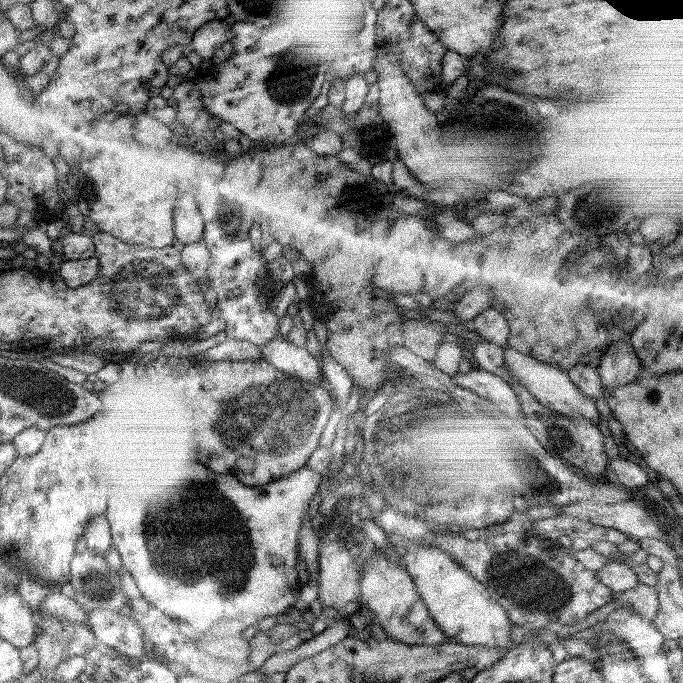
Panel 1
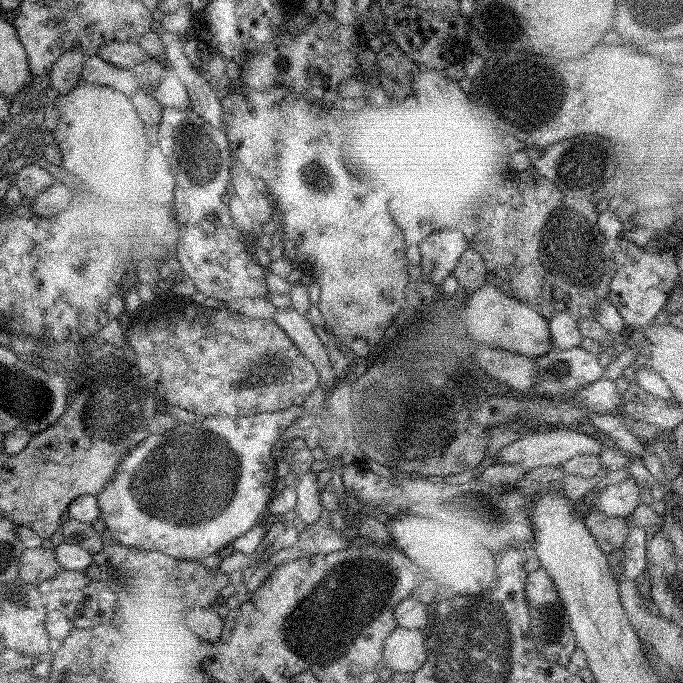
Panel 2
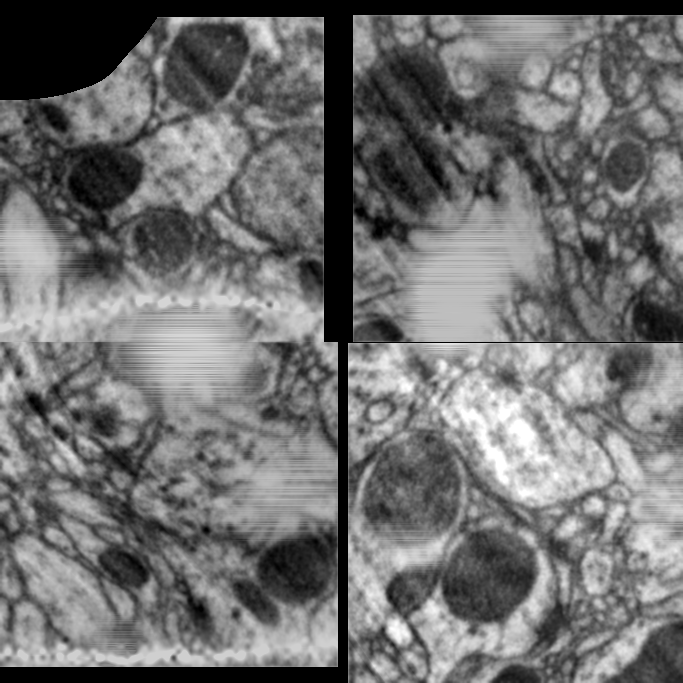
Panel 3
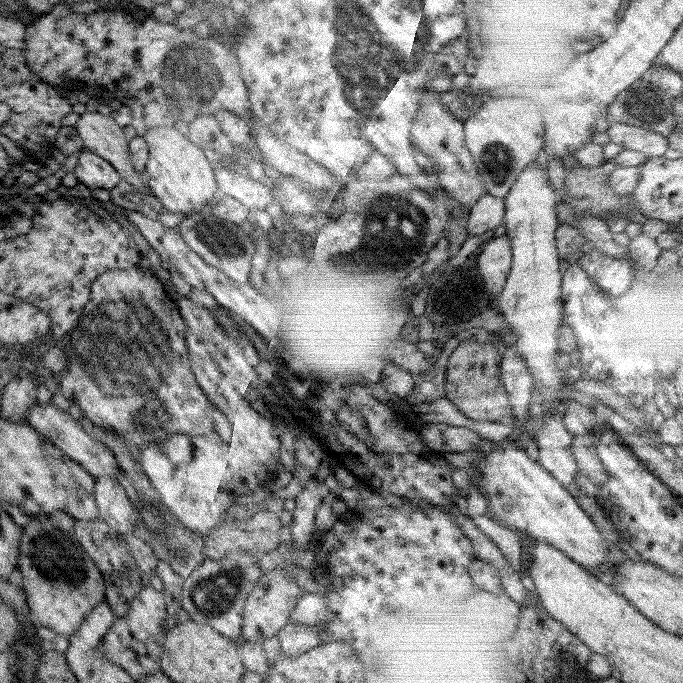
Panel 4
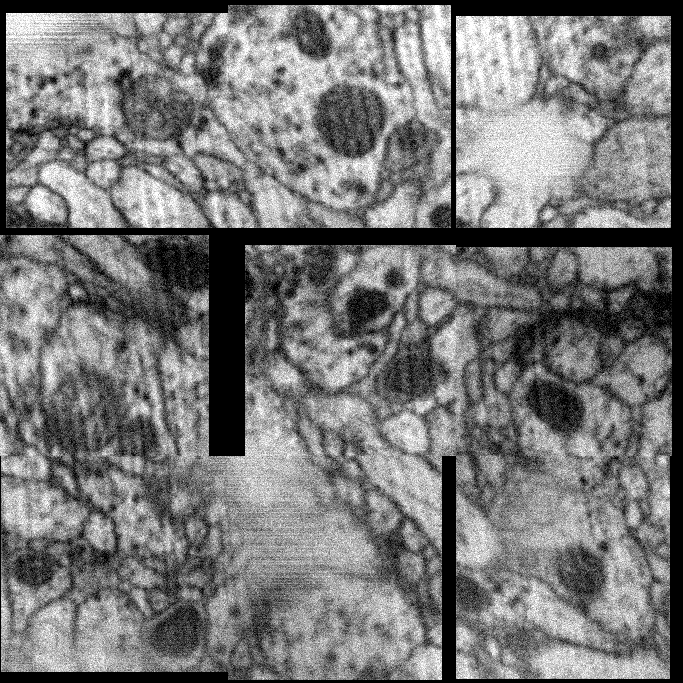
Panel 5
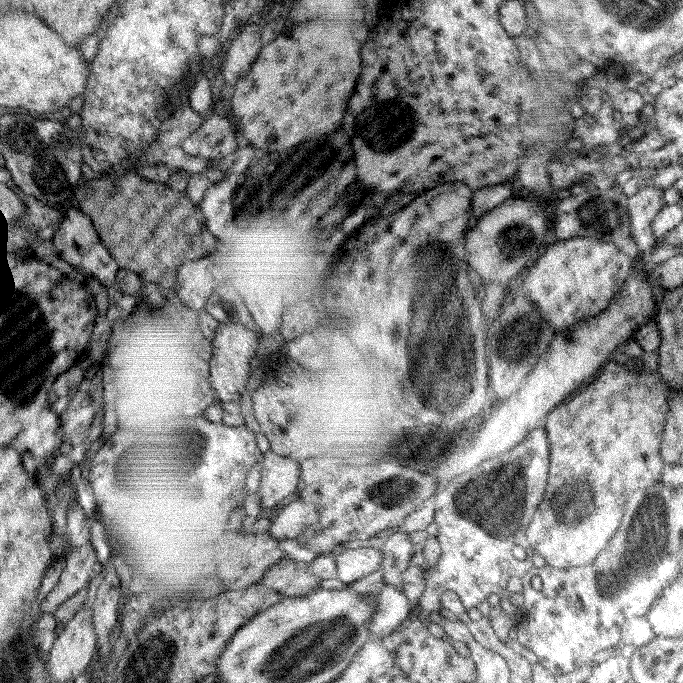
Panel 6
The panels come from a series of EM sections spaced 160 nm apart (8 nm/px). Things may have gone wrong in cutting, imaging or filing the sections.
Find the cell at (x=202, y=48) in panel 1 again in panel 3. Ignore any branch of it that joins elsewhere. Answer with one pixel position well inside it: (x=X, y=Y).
(x=110, y=414)

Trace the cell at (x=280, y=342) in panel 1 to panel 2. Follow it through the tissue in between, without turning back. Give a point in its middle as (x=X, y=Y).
(x=301, y=332)

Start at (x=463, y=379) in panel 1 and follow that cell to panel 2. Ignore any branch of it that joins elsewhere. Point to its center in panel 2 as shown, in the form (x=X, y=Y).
(x=519, y=371)

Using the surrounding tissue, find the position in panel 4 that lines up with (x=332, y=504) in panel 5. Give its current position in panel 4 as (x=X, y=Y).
(x=396, y=454)

